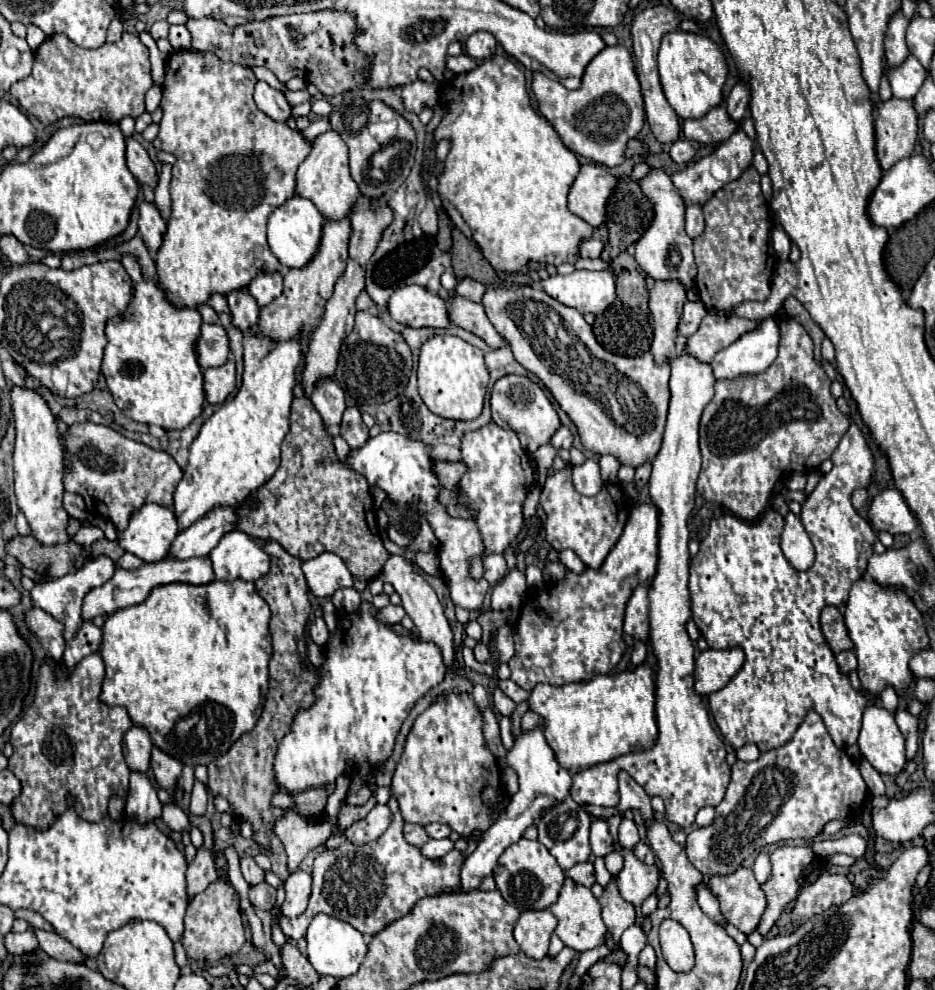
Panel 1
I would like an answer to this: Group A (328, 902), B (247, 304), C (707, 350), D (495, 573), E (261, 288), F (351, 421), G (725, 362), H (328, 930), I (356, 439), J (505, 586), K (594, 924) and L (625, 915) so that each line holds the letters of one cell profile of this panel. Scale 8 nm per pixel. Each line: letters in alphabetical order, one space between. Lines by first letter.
A
B
C
D
E
F I
G
H
J
K
L

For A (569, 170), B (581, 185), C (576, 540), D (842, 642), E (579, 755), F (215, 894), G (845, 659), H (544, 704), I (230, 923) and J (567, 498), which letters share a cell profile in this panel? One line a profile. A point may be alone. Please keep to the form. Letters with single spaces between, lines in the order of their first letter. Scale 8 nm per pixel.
A
B
C J
D
E H
F I
G

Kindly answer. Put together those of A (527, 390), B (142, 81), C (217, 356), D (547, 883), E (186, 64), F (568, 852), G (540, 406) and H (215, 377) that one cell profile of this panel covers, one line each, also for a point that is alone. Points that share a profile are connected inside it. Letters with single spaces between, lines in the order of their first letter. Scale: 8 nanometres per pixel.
A G
B
C
D
E
F
H

